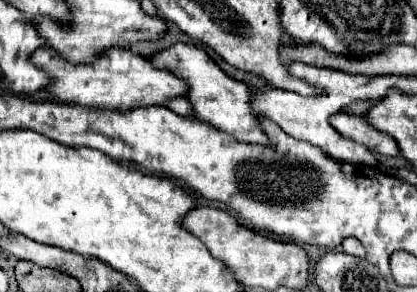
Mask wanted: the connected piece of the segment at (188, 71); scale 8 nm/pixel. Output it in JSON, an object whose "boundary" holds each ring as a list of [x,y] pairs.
{"boundary":[[[175,43],[163,51],[149,55],[147,61],[153,67],[171,71],[177,79],[181,79],[189,87],[185,97],[191,103],[195,119],[209,123],[217,131],[233,135],[237,141],[261,143],[261,145],[269,143],[269,139],[265,137],[265,133],[259,127],[259,117],[253,115],[249,109],[249,93],[251,93],[249,87],[241,81],[235,81],[227,73],[223,73],[219,69],[219,65],[207,55],[205,49],[201,49],[197,45],[189,45],[189,43]]]}

